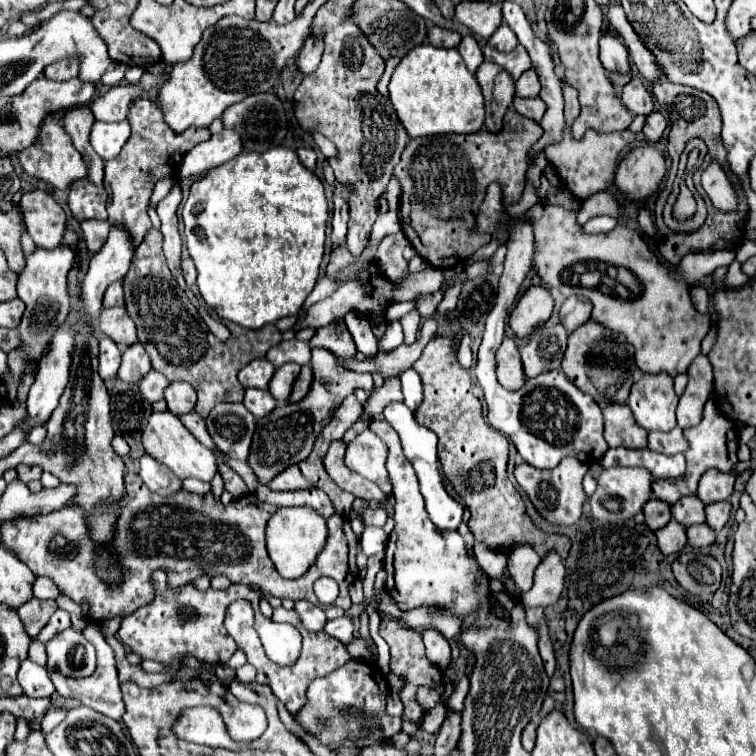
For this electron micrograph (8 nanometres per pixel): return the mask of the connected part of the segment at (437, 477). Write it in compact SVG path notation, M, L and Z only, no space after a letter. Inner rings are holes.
M401 402L387 404L387 408L385 408L383 414L385 414L385 420L399 434L405 458L411 462L411 466L413 466L413 470L415 470L415 474L419 478L421 494L425 498L425 506L427 506L431 522L437 524L441 530L457 530L457 526L461 524L461 518L463 518L463 506L455 498L451 498L447 494L447 490L445 490L443 476L439 472L439 460L437 460L437 436L431 430L427 430L425 426L417 424L413 412L405 404L401 404Z

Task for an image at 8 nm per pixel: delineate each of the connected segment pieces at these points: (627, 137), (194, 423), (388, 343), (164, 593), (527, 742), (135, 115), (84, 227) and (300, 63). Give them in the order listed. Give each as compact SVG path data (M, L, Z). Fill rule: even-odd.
M563 84L563 96L565 96L565 118L567 118L567 128L565 128L565 138L559 144L549 146L547 152L547 160L555 166L555 170L559 172L565 188L569 188L575 196L579 198L587 198L595 192L601 192L603 188L607 188L609 184L613 184L613 176L615 176L615 162L617 156L623 148L627 148L631 142L635 140L643 140L643 134L633 134L629 130L623 132L613 132L613 134L599 134L595 130L589 130L581 140L575 140L571 136L571 124L573 120L579 116L579 100L577 100L577 90Z
M189 412L189 414L185 414L185 416L181 418L181 422L193 432L195 438L199 438L199 442L201 442L203 446L207 446L209 450L215 450L215 444L213 444L211 436L209 436L209 432L207 432L207 428L205 428L205 420L199 418L199 414Z
M389 322L383 340L379 342L379 350L393 350L403 344L403 328L401 322Z
M159 578L155 586L157 586L155 600L135 610L131 616L125 616L117 630L117 636L133 652L167 666L177 666L183 654L191 654L201 662L209 662L209 664L225 664L237 650L235 640L229 636L229 632L223 626L229 604L237 598L261 600L259 594L255 594L255 590L241 584L231 584L227 590L209 588L205 592L195 590L191 584L187 584L171 592L167 588L167 580ZM159 616L165 616L165 618L159 618Z
M529 722L529 724L525 726L525 730L523 730L523 746L525 746L525 750L527 750L527 752L531 752L531 750L533 750L535 730L537 730L537 724L533 724L533 722Z
M139 98L131 104L129 110L129 122L131 122L131 138L123 146L121 154L113 160L105 162L105 188L109 192L107 200L107 212L109 212L109 222L111 224L121 224L125 226L137 244L143 242L143 236L151 228L151 220L147 216L149 208L149 198L151 190L157 180L175 176L183 156L199 142L207 140L211 136L209 128L189 128L183 134L175 134L171 128L167 128L161 110L151 104L145 98Z
M83 220L81 222L81 232L83 232L83 240L87 244L87 248L91 252L101 250L101 246L107 240L111 224L109 222L99 222L99 220Z
M311 34L305 42L305 48L297 60L297 68L307 74L313 72L317 68L317 64L321 62L321 54L323 54L323 38L319 38L319 34Z

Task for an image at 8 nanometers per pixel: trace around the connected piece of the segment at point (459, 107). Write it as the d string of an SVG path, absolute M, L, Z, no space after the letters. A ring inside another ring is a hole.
M421 44L409 50L391 76L389 98L403 128L409 134L409 140L431 134L471 134L471 132L479 132L485 122L485 104L483 104L481 88L475 76L465 68L463 58L455 48L447 50L447 48L435 48L431 44Z

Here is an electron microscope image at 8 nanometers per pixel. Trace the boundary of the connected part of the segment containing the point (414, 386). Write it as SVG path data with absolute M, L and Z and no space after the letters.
M409 368L401 374L401 384L403 384L403 394L405 394L405 404L415 412L423 400L423 386L419 374Z

